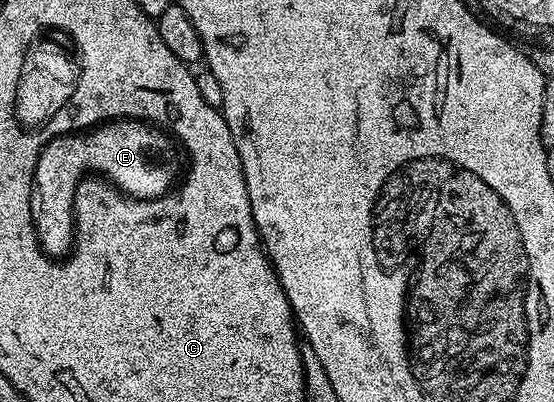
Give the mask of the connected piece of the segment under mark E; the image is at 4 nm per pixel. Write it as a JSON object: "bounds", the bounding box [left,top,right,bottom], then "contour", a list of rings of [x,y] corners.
{"bounds":[29,119,183,250],"contour":[[[114,119],[85,132],[48,138],[33,167],[29,204],[37,242],[42,249],[52,250],[53,225],[74,220],[73,200],[87,175],[108,181],[127,197],[152,199],[166,196],[178,184],[182,173],[183,153],[178,142],[164,128],[140,119]]]}

